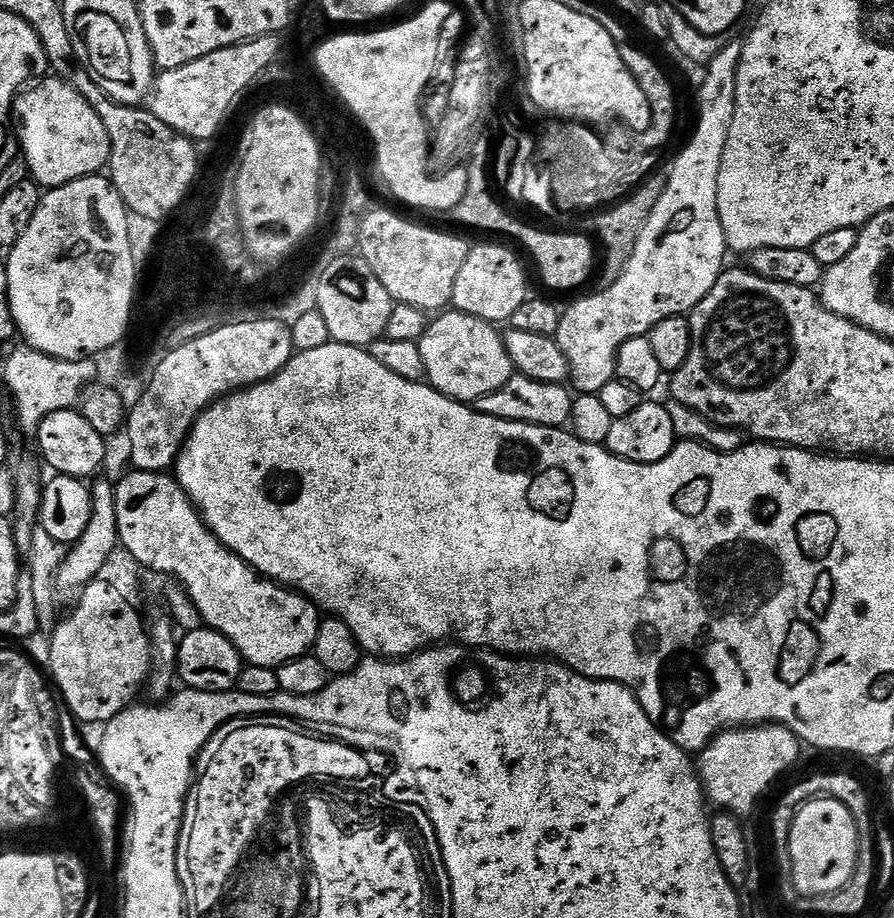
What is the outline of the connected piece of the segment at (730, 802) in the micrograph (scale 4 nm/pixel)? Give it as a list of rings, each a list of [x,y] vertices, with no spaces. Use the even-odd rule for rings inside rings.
[[[758,724],[719,732],[698,756],[698,775],[705,797],[713,805],[716,803],[717,809],[747,817],[756,799],[799,758],[800,748],[801,740],[780,724]]]

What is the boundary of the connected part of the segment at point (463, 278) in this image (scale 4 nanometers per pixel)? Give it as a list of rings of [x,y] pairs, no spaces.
[[[480,244],[477,248],[476,245],[469,247],[466,262],[462,262],[458,278],[454,278],[451,307],[462,314],[500,326],[503,320],[504,323],[511,321],[514,310],[518,310],[529,296],[528,276],[519,258],[500,244]]]

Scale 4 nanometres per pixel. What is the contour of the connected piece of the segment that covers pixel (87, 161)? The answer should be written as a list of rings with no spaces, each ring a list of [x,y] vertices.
[[[48,78],[36,89],[25,90],[12,106],[15,133],[22,158],[28,163],[29,177],[41,189],[60,188],[75,180],[103,173],[112,153],[110,138],[102,118],[76,88]]]

